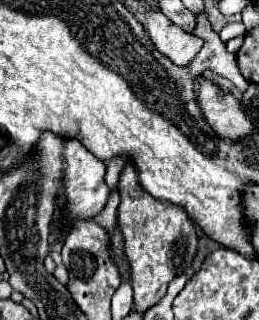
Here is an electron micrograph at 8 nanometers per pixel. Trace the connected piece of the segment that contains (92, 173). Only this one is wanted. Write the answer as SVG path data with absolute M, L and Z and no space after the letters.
M69 137L65 141L65 173L63 173L63 191L67 197L67 203L63 207L63 215L65 219L93 219L97 217L107 199L111 189L105 185L103 177L105 177L105 163L101 159L97 159L79 139Z

